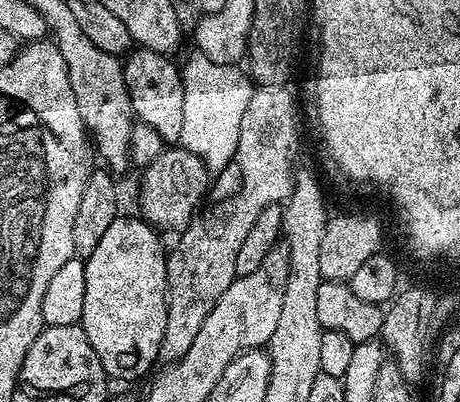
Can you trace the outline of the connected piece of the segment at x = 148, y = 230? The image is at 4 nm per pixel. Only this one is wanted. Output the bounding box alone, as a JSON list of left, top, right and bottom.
[81,216,167,382]

